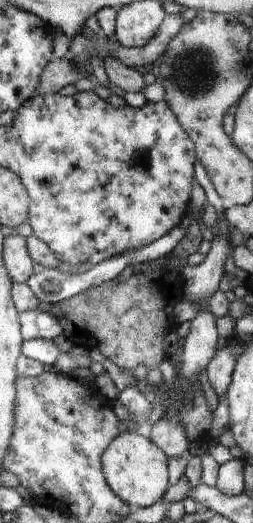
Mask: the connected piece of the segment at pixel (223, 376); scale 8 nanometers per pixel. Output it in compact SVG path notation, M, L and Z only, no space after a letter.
M233 343L220 346L216 356L210 360L208 364L206 376L210 386L218 398L221 398L228 392L228 388L231 384L232 374L235 368L235 359L232 355Z

